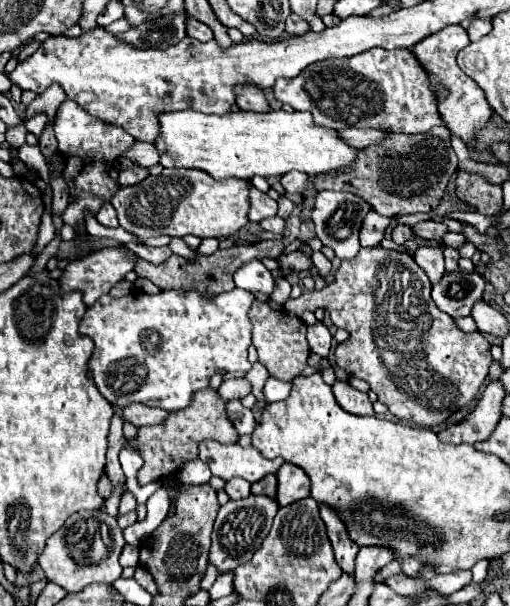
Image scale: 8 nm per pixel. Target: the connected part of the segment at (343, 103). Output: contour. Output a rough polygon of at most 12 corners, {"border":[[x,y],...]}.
{"border":[[373,48],[279,78],[331,130],[443,124],[411,50]]}

